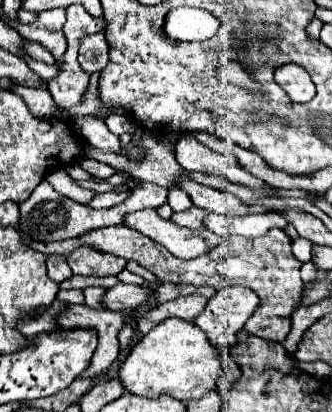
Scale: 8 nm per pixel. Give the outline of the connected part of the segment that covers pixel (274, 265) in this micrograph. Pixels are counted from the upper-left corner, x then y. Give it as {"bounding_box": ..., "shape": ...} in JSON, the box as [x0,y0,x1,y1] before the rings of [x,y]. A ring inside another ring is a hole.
{"bounding_box":[23,224,303,343],"shape":[[[125,224],[91,230],[79,238],[71,238],[71,240],[63,240],[63,242],[49,242],[49,244],[35,242],[31,238],[25,238],[25,234],[23,234],[23,242],[45,256],[67,258],[75,248],[87,244],[99,252],[107,252],[113,256],[123,256],[127,260],[135,260],[137,264],[141,264],[149,272],[153,272],[161,282],[213,286],[215,290],[219,290],[219,286],[229,286],[229,284],[249,286],[259,296],[259,306],[255,310],[255,316],[251,316],[251,320],[247,322],[245,330],[264,340],[279,343],[284,340],[281,338],[285,338],[287,332],[291,330],[291,314],[300,302],[303,289],[303,281],[301,274],[299,274],[301,262],[297,262],[293,258],[293,252],[291,252],[291,246],[287,244],[287,240],[289,240],[289,236],[279,232],[279,230],[271,230],[269,234],[259,236],[255,240],[235,236],[235,238],[227,238],[227,242],[217,246],[215,250],[211,250],[211,254],[203,254],[195,260],[185,262],[185,260],[175,258],[171,252],[167,252],[163,246],[159,246],[151,238],[139,234],[137,230],[131,230]],[[275,282],[295,282],[295,284],[283,286],[283,284],[275,284]]]}

